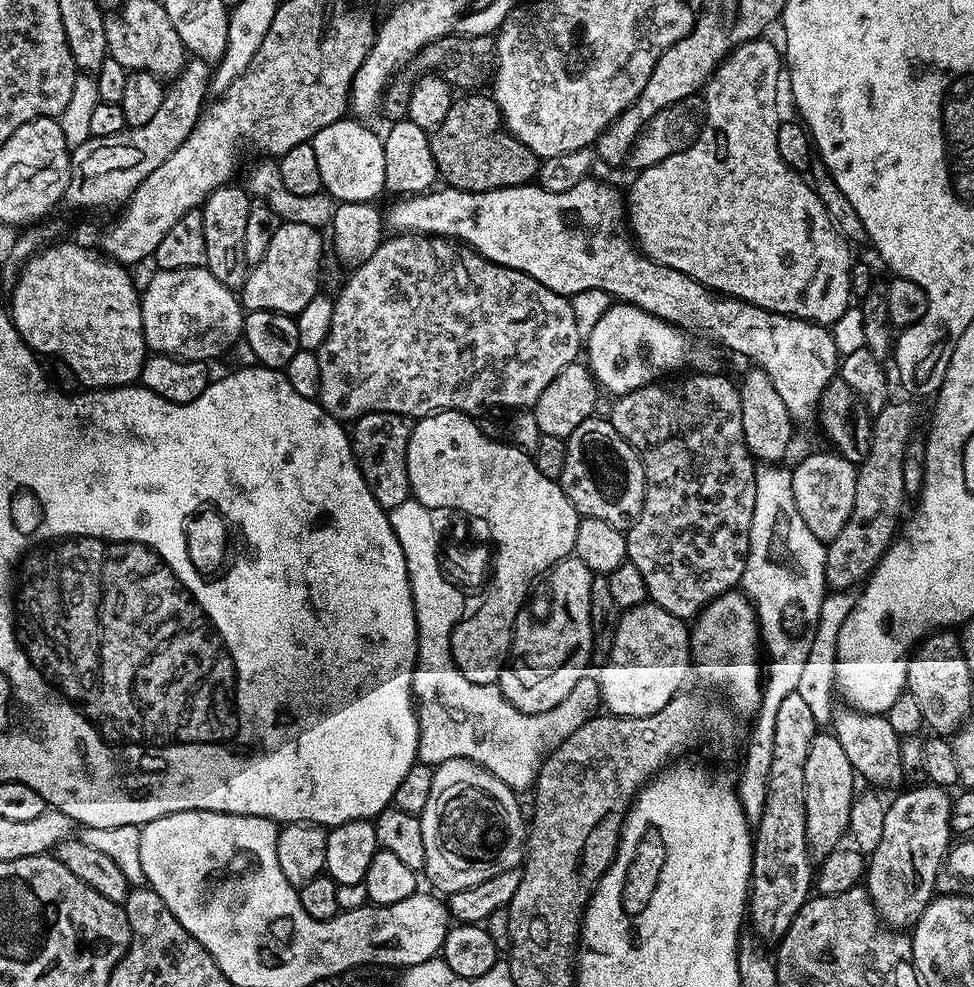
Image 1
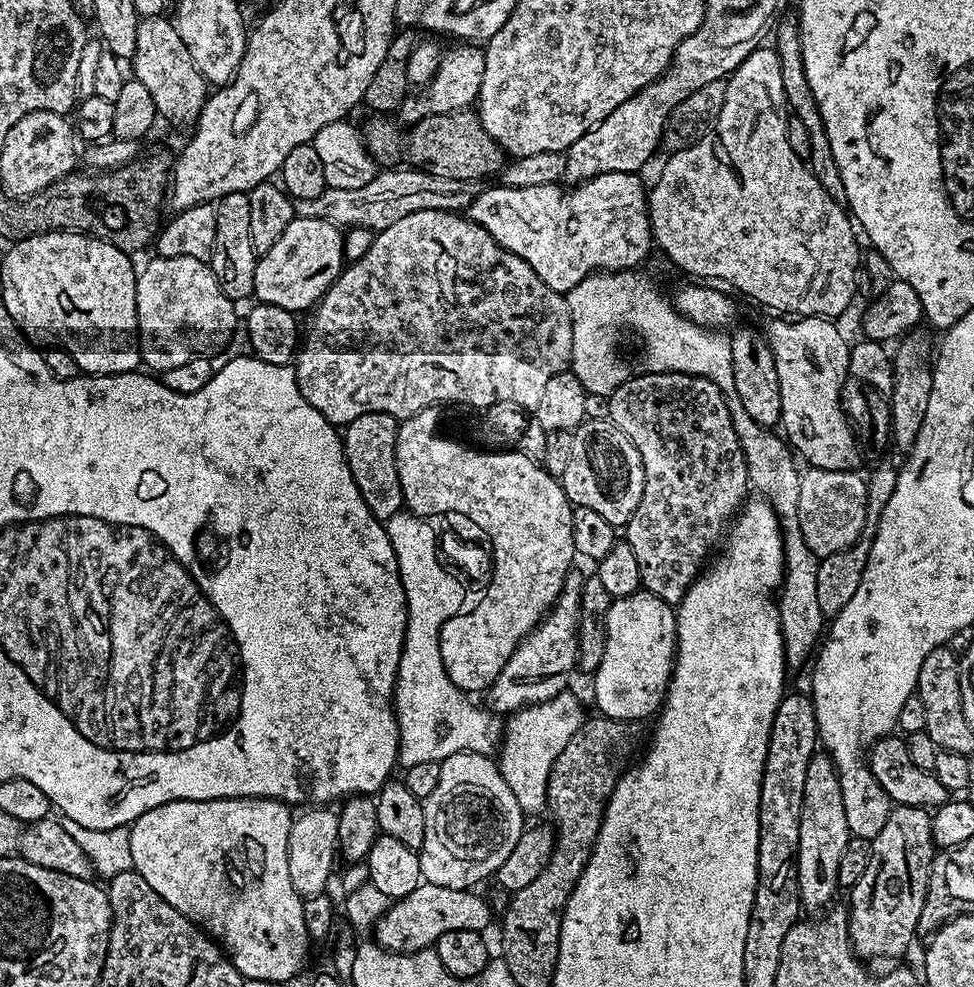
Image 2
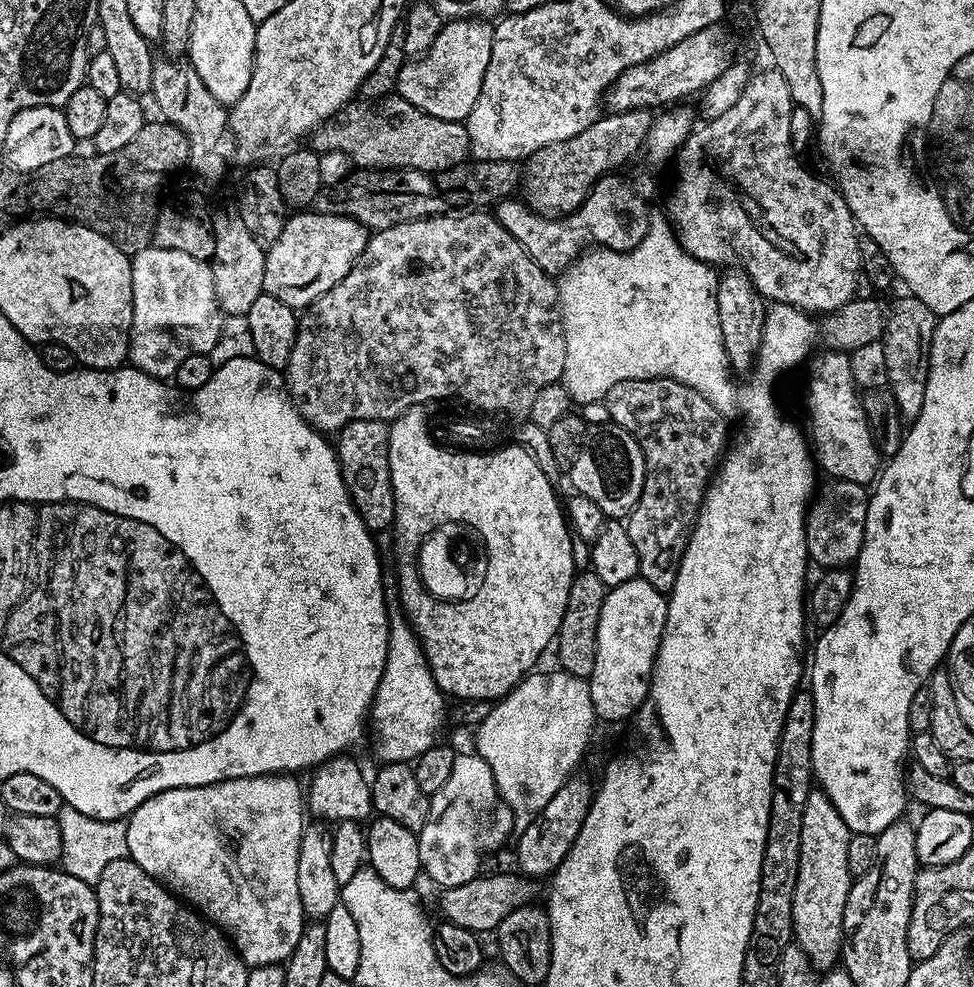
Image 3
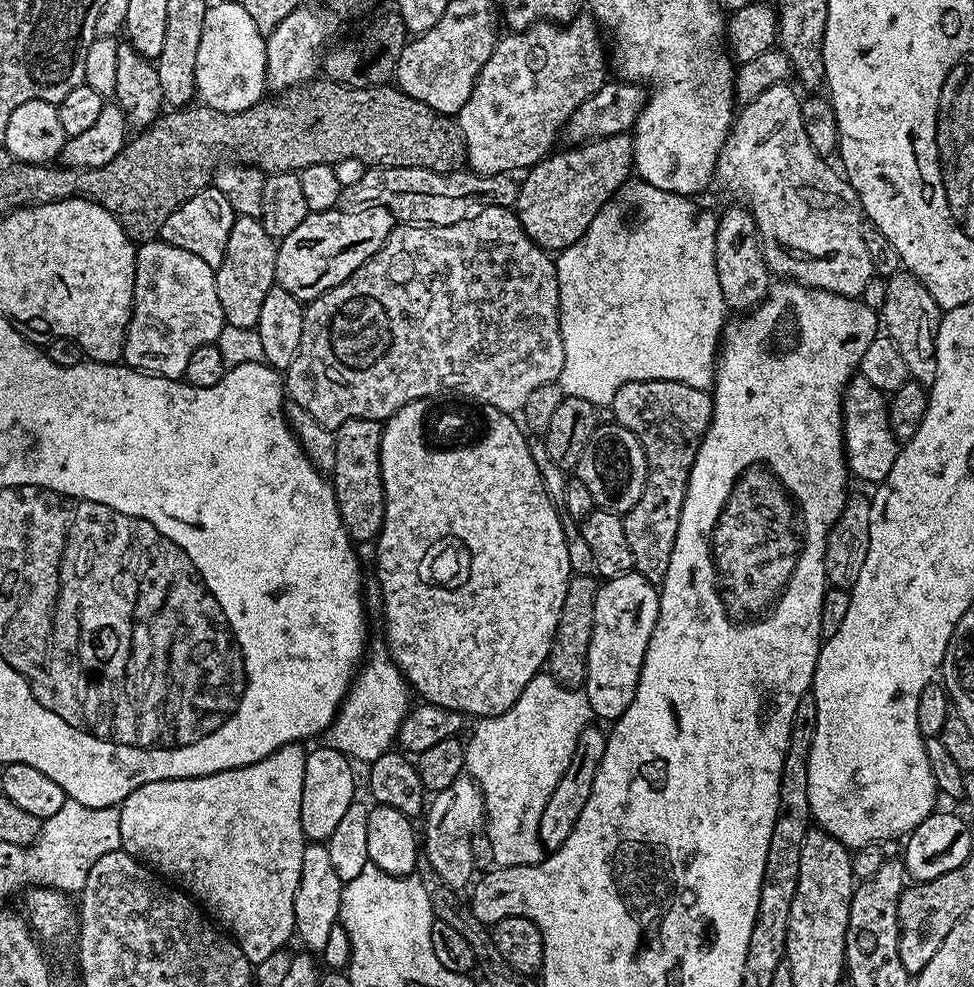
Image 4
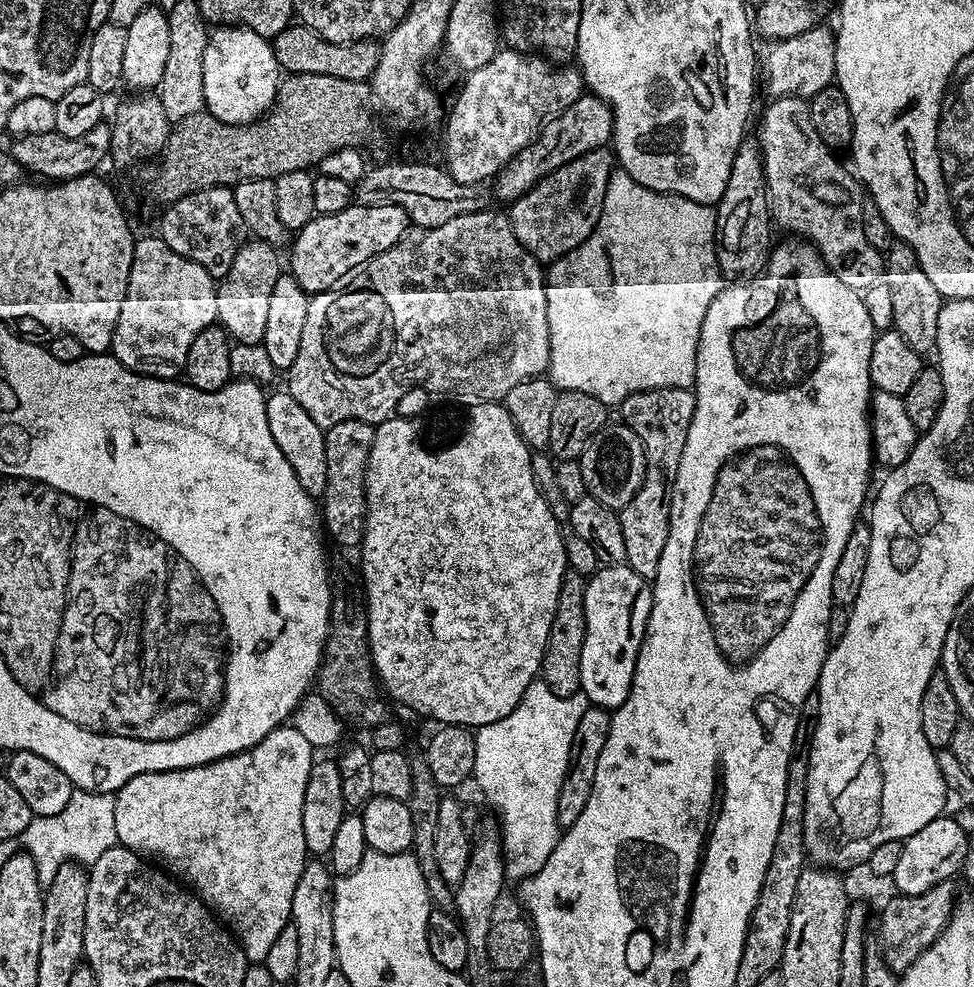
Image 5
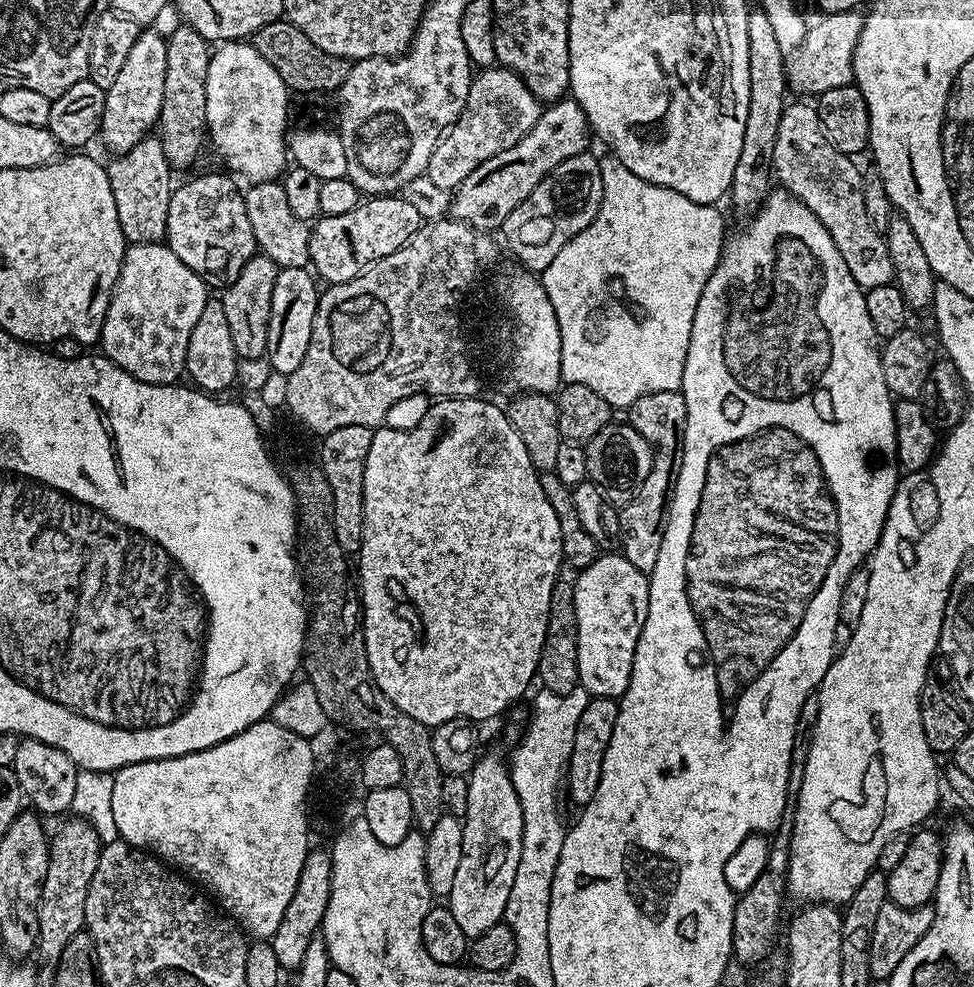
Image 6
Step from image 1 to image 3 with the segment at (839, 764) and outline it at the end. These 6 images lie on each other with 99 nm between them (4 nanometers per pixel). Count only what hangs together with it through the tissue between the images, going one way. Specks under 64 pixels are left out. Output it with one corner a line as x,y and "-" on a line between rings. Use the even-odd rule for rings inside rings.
813,790
806,798
806,806
802,806
802,846
792,899
792,934
794,943
820,970
835,965
832,963
835,960
837,963
842,956
842,918
846,914
846,898
854,879
846,866
846,846
850,846
852,835
828,795

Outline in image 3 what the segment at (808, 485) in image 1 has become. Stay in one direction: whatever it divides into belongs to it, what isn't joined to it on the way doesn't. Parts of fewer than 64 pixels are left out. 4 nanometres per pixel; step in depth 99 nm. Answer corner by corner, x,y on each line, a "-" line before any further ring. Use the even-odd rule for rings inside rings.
832,480
821,487
811,501
805,519
808,555
817,569
848,568
855,565
864,541
864,523
868,509
869,489
858,482

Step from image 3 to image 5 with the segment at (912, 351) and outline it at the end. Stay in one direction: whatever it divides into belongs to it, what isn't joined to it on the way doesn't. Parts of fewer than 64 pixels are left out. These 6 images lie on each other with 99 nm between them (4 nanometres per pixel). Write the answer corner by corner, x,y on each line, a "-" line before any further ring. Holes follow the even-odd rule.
903,242
893,243
885,255
884,280
888,284
892,297
895,331
902,334
906,342
909,342
921,356
927,355
927,352
931,353
935,349
938,314
941,313
944,297
922,270
911,246

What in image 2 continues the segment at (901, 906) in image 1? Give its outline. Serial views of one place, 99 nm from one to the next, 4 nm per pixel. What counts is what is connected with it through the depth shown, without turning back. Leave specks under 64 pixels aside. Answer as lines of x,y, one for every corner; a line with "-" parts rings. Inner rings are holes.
895,805
886,818
886,826
872,842
870,866
866,874
850,890
848,941
861,958
868,956
900,956
912,940
917,939
918,918
926,902
928,871
932,865
932,818
929,809

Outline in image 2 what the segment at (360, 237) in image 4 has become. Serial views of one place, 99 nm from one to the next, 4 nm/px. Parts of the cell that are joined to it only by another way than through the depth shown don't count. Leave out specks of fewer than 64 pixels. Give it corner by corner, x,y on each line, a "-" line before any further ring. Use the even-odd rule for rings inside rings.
297,216
290,222
290,226
286,226
286,230
282,230
282,238
278,238
278,242
274,242
274,246
270,246
270,250
257,259
254,270
255,299
261,304
282,306
297,314
303,313
303,308
311,309
319,304
321,298
328,293
329,286
340,277
345,267
343,234
345,235
337,225
325,220

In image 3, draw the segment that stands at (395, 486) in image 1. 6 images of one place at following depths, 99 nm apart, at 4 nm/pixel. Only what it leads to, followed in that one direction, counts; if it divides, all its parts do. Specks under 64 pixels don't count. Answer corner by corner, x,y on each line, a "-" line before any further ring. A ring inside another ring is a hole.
351,420
339,429
337,440
334,440
336,457
340,463
340,473
346,490
368,527
368,531
379,534
393,527
396,523
394,510
394,490
390,482
390,462
388,461
389,425
383,420

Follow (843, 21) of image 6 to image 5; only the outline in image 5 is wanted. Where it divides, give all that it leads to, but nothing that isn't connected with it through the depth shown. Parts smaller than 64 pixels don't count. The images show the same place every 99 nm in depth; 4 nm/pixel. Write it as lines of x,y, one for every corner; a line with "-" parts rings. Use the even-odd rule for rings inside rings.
824,26
811,28
785,40
777,40
771,47
772,49
762,56
762,88
763,91
765,88
769,92
769,97
811,98
833,83
836,75
836,37
829,29
827,32

